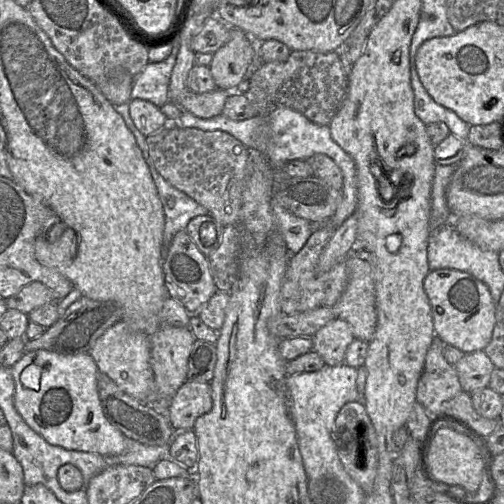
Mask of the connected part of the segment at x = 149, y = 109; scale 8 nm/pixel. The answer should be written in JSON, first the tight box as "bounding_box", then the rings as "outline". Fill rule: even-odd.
{"bounding_box":[129,99,169,137],"outline":[[[131,99],[129,113],[134,125],[145,137],[169,125],[168,119],[160,108],[146,100]]]}

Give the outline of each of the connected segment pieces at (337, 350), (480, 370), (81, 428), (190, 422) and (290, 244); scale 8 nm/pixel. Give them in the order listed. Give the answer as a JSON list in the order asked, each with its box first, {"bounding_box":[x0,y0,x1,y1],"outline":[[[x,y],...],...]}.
[{"bounding_box":[312,317,354,366],"outline":[[[336,317],[312,335],[313,350],[327,366],[336,366],[345,363],[346,350],[354,339],[349,324]]]},{"bounding_box":[455,350,495,392],"outline":[[[484,350],[466,353],[455,365],[462,390],[472,392],[488,387],[495,366]]]},{"bounding_box":[11,350,126,455],"outline":[[[49,350],[25,352],[11,367],[15,382],[14,405],[27,425],[48,443],[67,450],[119,455],[126,449],[126,436],[106,418],[97,388],[98,367],[90,353],[58,354]]]},{"bounding_box":[167,381,213,429],"outline":[[[186,381],[170,402],[167,416],[175,429],[193,429],[198,417],[213,406],[210,382]]]},{"bounding_box":[271,200,311,255],"outline":[[[271,200],[271,206],[278,232],[282,235],[290,255],[297,254],[311,236],[311,223],[282,207],[277,200]]]}]

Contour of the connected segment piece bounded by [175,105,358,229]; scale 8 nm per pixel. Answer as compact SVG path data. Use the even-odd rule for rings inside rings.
M283 105L274 106L266 115L257 115L242 121L231 120L223 114L219 114L209 119L203 119L194 116L190 112L182 111L178 121L175 122L175 125L182 128L196 128L202 131L225 131L241 141L243 145L249 149L255 149L256 135L265 133L265 155L271 168L276 171L280 171L280 169L289 161L307 160L314 154L325 154L334 160L342 171L343 186L341 189L341 202L335 214L329 220L324 222L324 224L332 225L334 229L337 229L357 210L358 187L355 162L352 157L332 139L329 125L315 124L300 112Z

